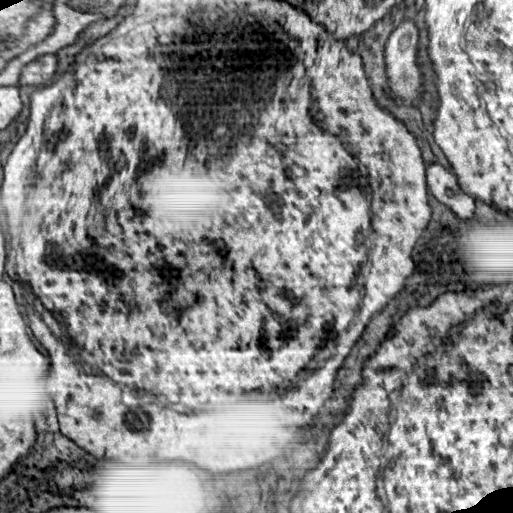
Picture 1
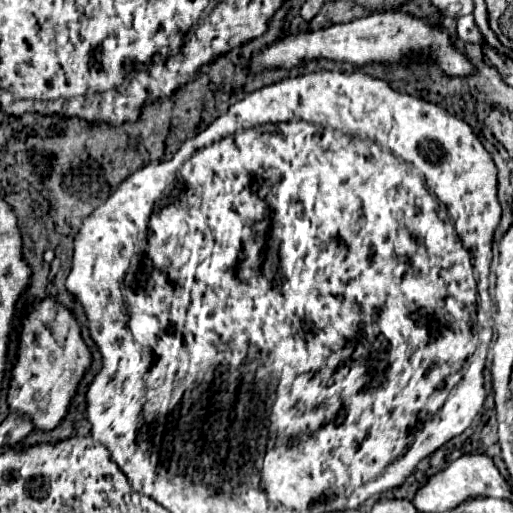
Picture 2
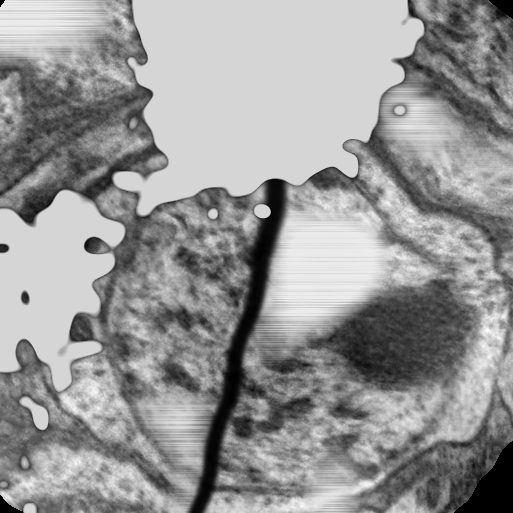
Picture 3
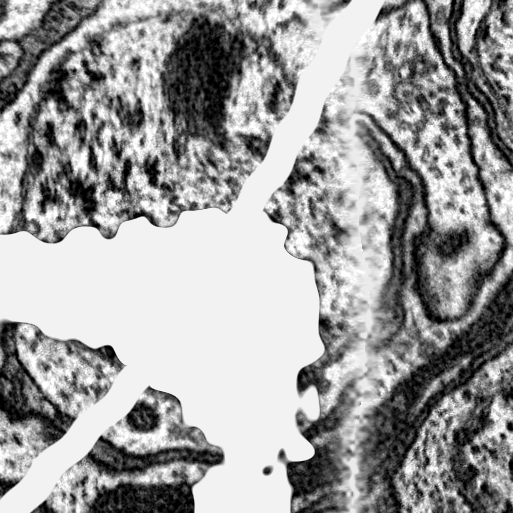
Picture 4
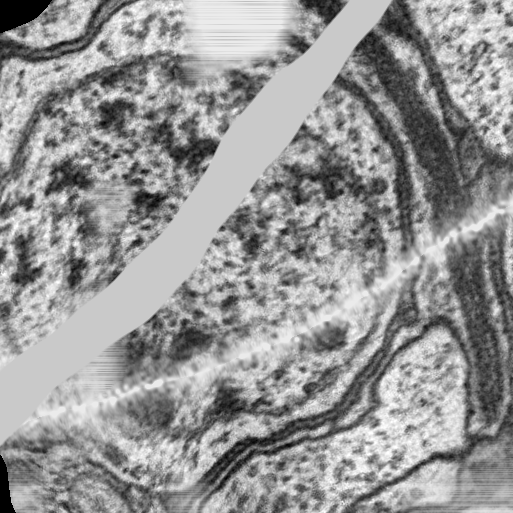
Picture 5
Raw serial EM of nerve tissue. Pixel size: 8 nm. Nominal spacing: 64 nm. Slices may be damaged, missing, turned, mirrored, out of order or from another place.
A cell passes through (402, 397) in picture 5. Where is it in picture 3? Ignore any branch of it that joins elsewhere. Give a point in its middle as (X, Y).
(459, 164)

